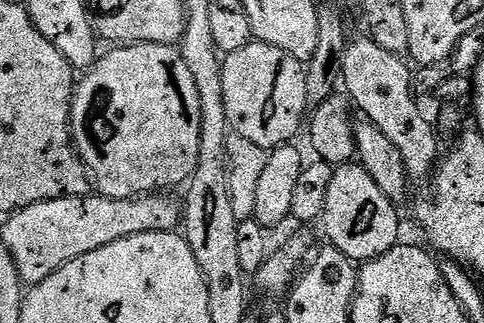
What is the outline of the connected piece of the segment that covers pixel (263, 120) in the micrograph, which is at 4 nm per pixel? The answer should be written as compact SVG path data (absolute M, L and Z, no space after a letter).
M252 42L244 46L244 50L229 53L221 61L223 78L224 110L227 122L233 135L248 138L248 142L256 142L256 146L267 150L282 147L291 143L298 131L303 131L304 121L308 116L306 102L306 68L297 55L285 52L271 44Z

